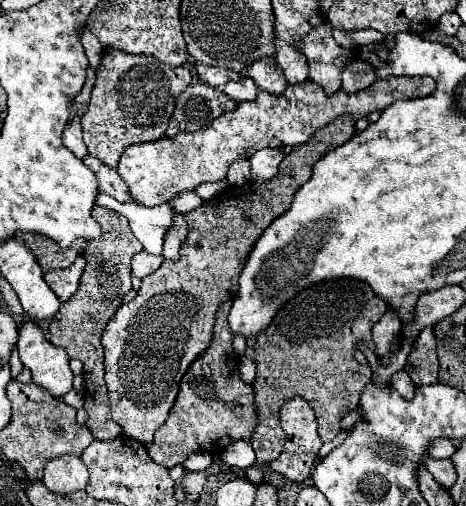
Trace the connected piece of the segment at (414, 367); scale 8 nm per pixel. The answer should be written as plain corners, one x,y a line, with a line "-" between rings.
431,325
421,329
407,361
409,363
405,365
405,371
409,373
409,377
413,379
413,383
417,387
437,383
439,361
437,361
437,353
435,353
435,333
433,333

